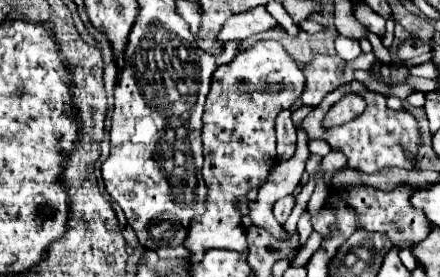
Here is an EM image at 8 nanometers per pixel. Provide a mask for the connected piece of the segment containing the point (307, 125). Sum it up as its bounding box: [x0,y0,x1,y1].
[301,82,421,174]

